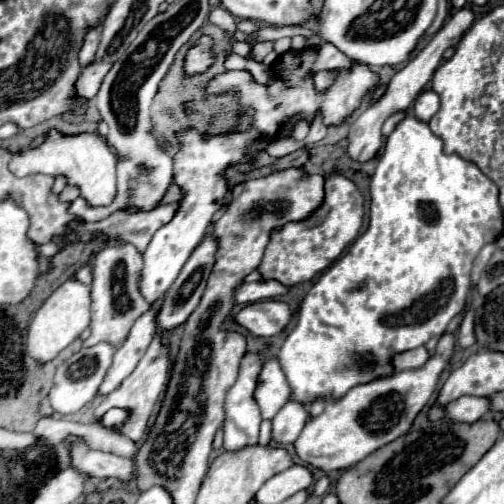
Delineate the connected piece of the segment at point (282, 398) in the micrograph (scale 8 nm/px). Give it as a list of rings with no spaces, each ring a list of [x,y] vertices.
[[[277,358],[267,360],[259,375],[259,384],[255,389],[255,399],[263,410],[263,418],[271,420],[283,408],[283,404],[289,400],[289,392],[291,392],[289,384],[285,380],[285,374],[283,374]]]

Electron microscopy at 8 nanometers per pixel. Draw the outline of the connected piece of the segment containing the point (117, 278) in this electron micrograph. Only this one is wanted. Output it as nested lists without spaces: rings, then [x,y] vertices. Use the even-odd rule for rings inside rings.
[[[113,242],[105,246],[105,250],[97,252],[91,284],[91,336],[85,340],[85,346],[95,346],[99,342],[109,342],[111,346],[123,344],[135,320],[151,310],[151,304],[145,302],[135,286],[141,264],[141,254],[131,244]]]

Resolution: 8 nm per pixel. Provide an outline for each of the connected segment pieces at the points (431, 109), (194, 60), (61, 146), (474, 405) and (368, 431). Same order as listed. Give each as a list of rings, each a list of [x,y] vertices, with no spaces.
[[[433,90],[421,92],[413,104],[413,116],[421,122],[429,122],[437,110],[439,110],[439,96]]]
[[[203,36],[187,54],[187,64],[185,64],[185,72],[187,74],[199,74],[203,72],[209,64],[213,64],[211,58],[211,38]]]
[[[57,130],[49,132],[45,142],[39,148],[29,148],[17,154],[9,170],[15,176],[27,174],[51,174],[51,176],[67,176],[69,184],[81,188],[81,196],[87,198],[91,206],[109,206],[117,194],[115,188],[115,156],[107,148],[101,136],[97,134],[79,134],[79,136],[63,136]]]
[[[461,396],[453,402],[447,404],[447,416],[453,420],[453,422],[477,422],[487,410],[487,398],[477,398],[477,396]]]
[[[445,334],[431,354],[431,362],[427,362],[427,366],[397,372],[391,378],[379,378],[379,382],[369,382],[367,386],[355,386],[339,402],[329,402],[323,414],[311,418],[301,436],[295,440],[295,452],[301,458],[301,464],[321,472],[345,470],[361,462],[379,446],[407,434],[417,414],[425,408],[435,392],[437,378],[453,354],[453,344],[453,334]]]

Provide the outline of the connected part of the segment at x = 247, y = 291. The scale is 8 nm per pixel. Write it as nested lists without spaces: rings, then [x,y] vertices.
[[[261,280],[261,282],[247,282],[239,286],[239,290],[235,292],[235,298],[237,298],[237,304],[251,304],[267,298],[277,298],[287,292],[289,292],[289,286],[281,284],[279,280]]]

